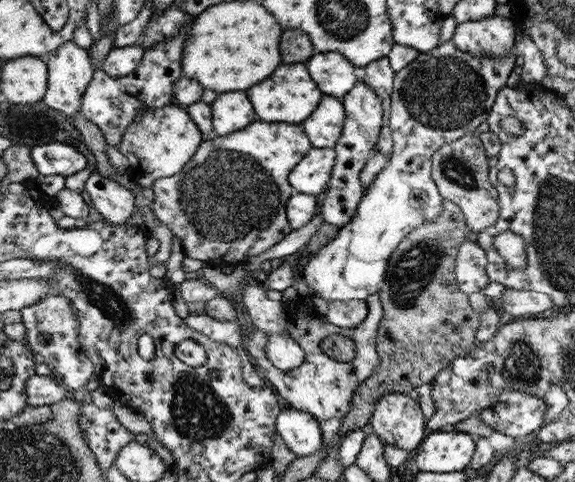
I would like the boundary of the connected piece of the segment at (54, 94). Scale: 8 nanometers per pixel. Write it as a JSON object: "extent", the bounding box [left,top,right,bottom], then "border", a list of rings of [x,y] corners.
{"extent":[45,40,96,119],"border":[[[73,40],[59,47],[46,60],[50,65],[50,89],[45,101],[49,106],[69,114],[74,119],[77,113],[83,113],[83,98],[96,75],[91,52]]]}

